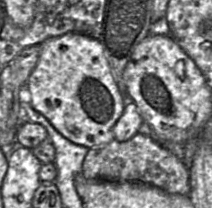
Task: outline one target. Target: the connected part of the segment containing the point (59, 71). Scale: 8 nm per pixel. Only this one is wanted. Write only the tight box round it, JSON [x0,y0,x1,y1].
[20,32,125,149]

